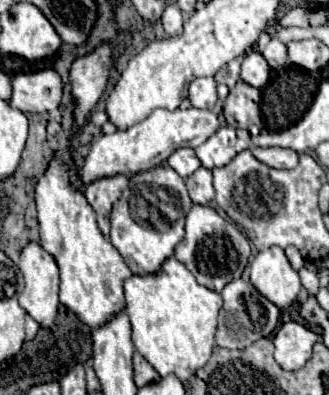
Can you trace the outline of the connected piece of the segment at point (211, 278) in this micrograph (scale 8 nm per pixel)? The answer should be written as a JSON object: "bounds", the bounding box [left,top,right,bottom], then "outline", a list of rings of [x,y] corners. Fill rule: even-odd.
{"bounds":[174,204,250,292],"outline":[[[194,204],[186,216],[186,234],[178,242],[174,256],[194,274],[198,284],[208,290],[222,292],[228,282],[242,276],[250,256],[250,242],[234,222],[224,220],[214,208]]]}

